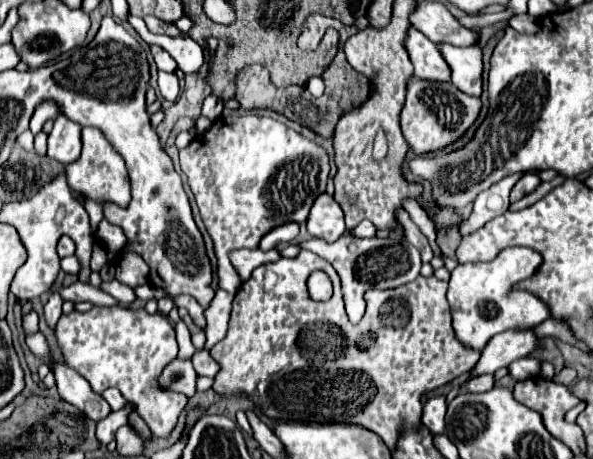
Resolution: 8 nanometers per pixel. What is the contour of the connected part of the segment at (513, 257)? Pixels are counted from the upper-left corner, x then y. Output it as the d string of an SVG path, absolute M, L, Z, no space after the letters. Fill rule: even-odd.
M508 247L488 263L464 263L452 271L448 303L452 309L452 325L456 337L464 345L484 349L484 345L498 333L508 329L536 327L550 317L550 307L534 293L518 287L520 281L530 279L542 265L542 255L528 247Z

